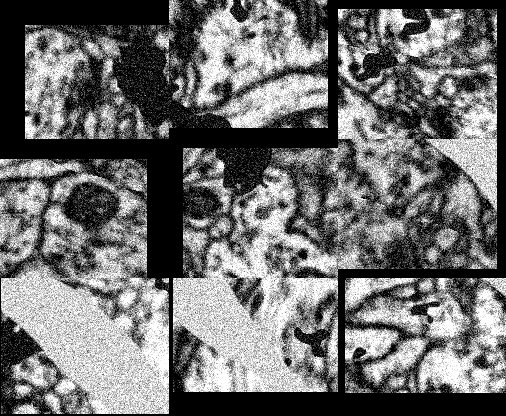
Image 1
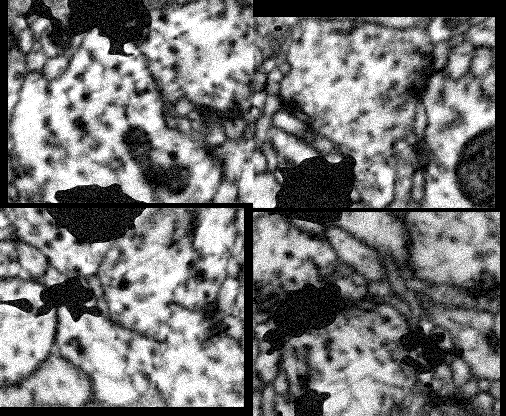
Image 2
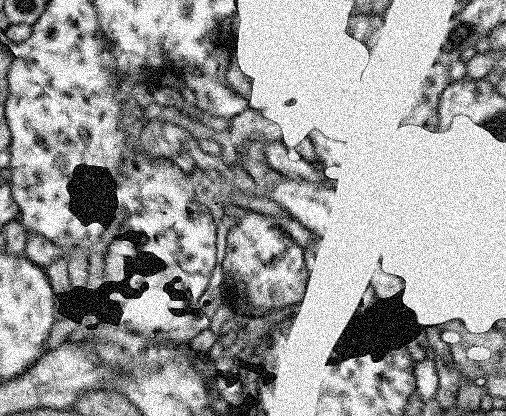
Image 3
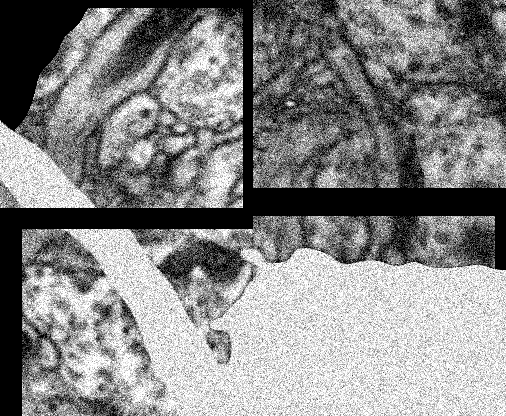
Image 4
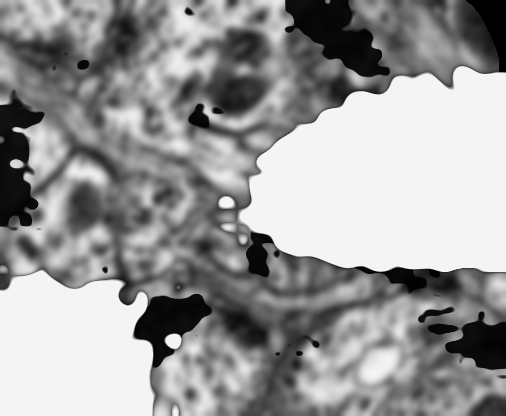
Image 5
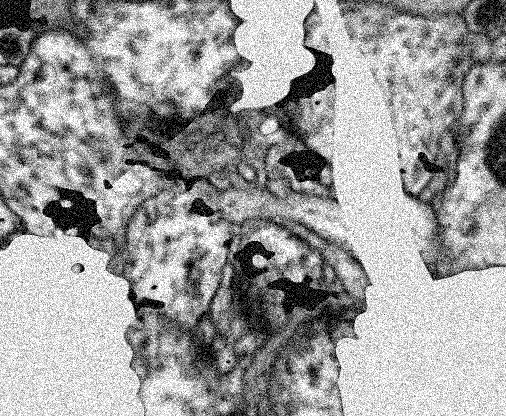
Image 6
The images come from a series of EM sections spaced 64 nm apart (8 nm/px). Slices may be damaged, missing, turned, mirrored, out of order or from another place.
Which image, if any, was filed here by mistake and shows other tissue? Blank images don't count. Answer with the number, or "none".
none

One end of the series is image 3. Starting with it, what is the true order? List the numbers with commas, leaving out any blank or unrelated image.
3, 6, 2, 5, 4, 1

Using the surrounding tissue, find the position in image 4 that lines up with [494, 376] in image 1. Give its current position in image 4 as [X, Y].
[368, 134]

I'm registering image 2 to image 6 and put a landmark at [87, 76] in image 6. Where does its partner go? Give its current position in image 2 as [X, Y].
[132, 74]

